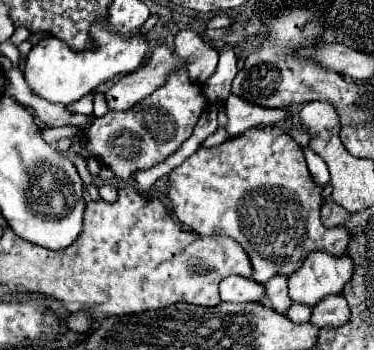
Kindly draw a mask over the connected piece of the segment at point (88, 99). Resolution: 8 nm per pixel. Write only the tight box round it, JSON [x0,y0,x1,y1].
[66,95,92,115]

